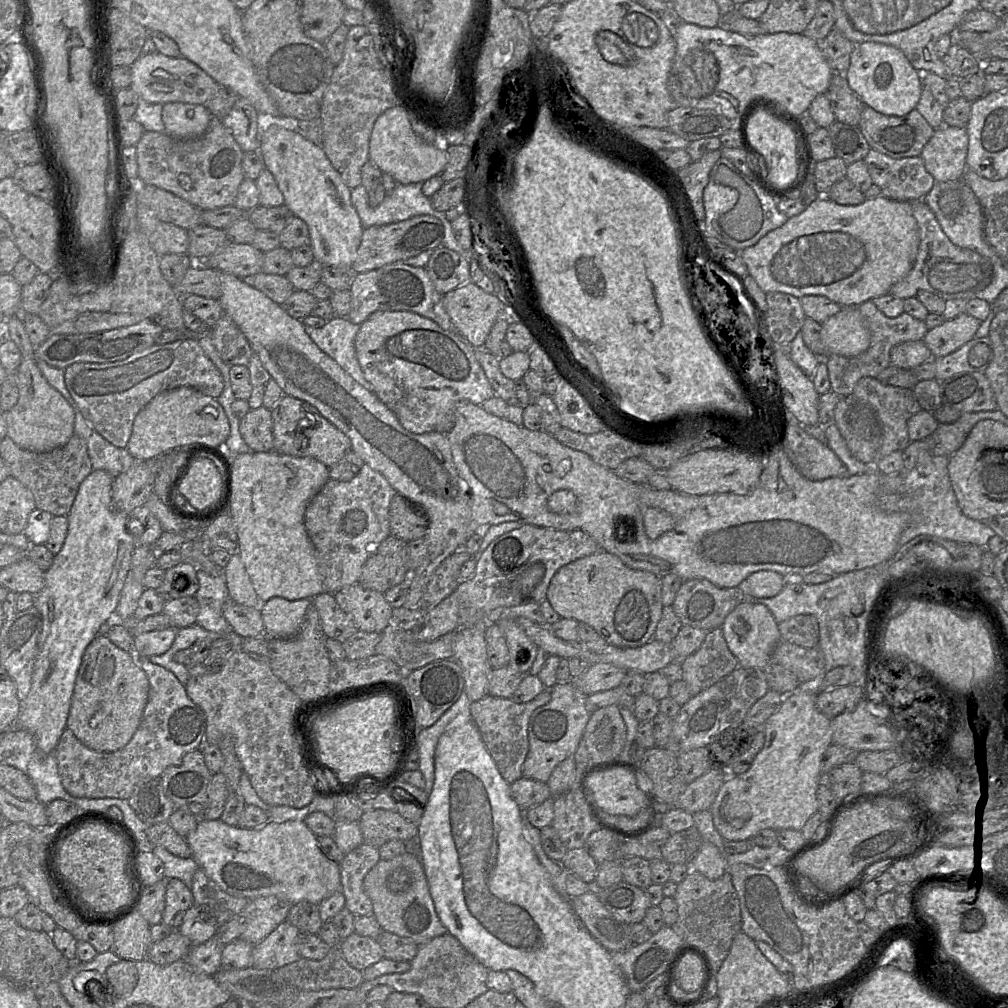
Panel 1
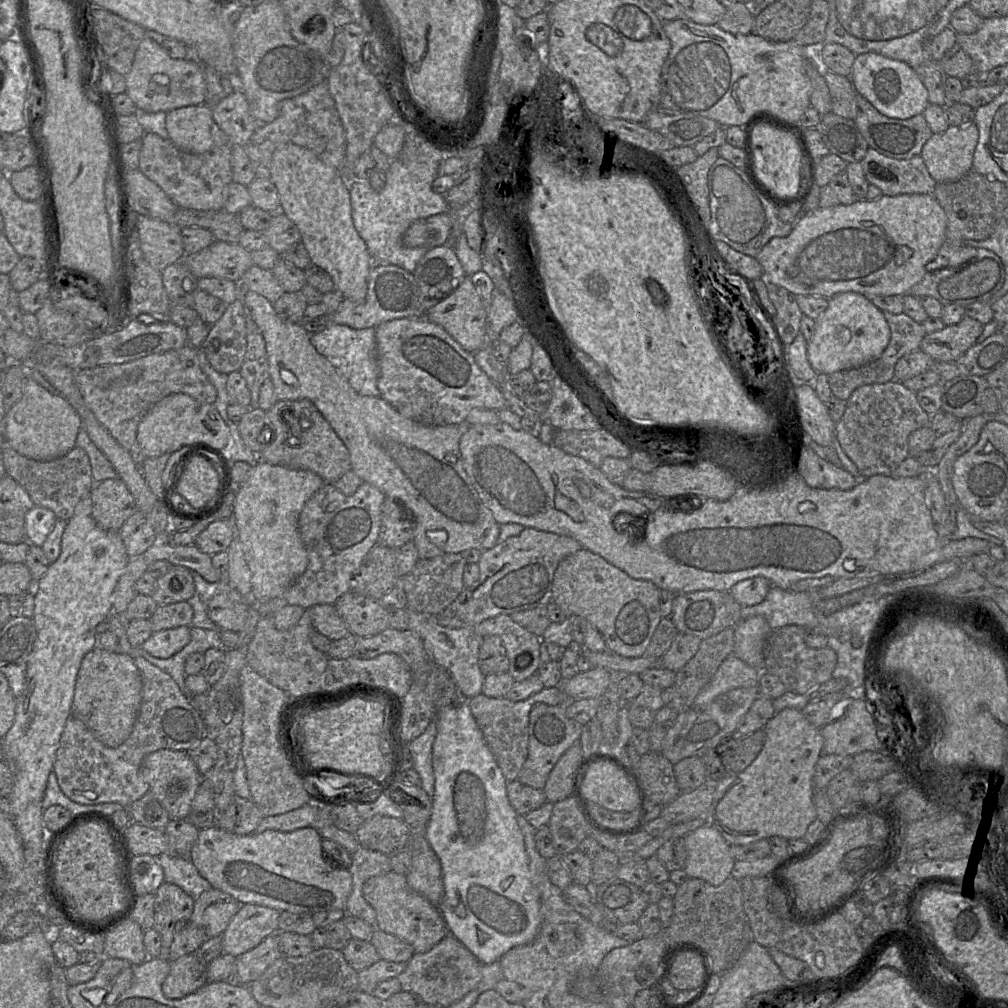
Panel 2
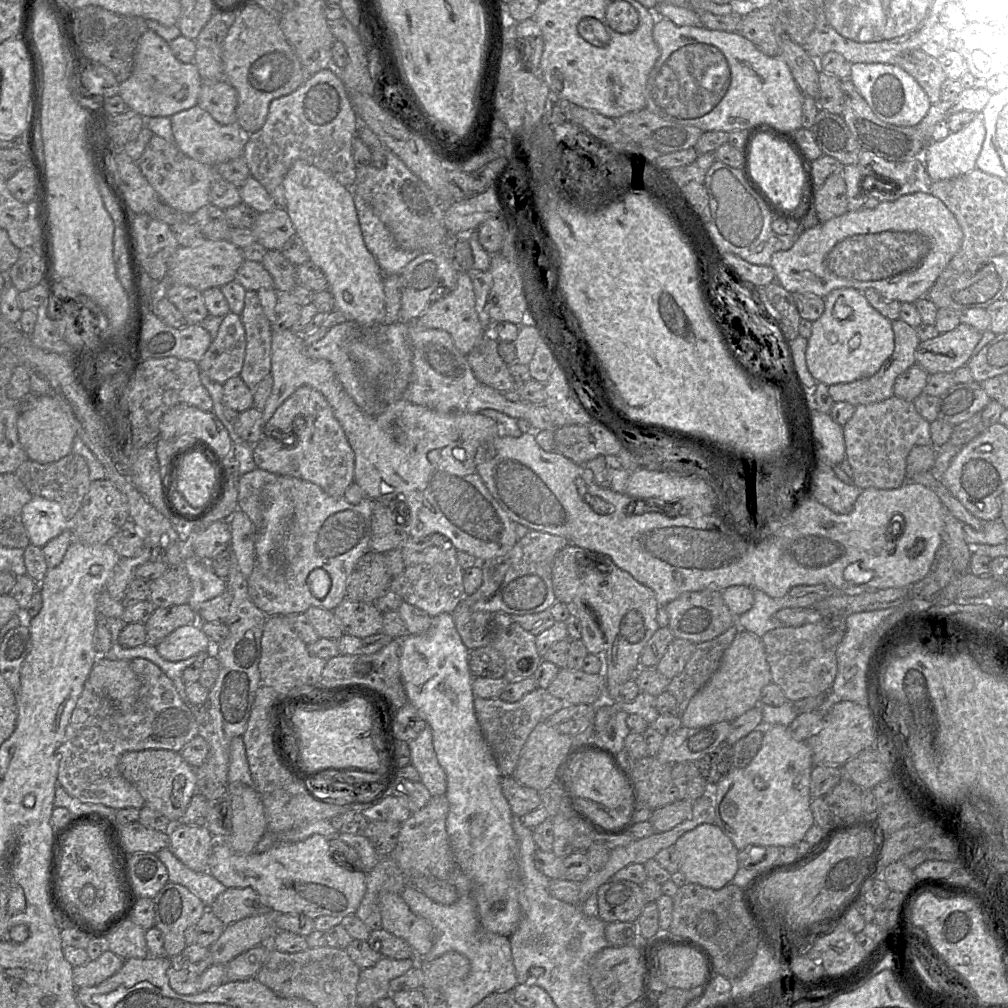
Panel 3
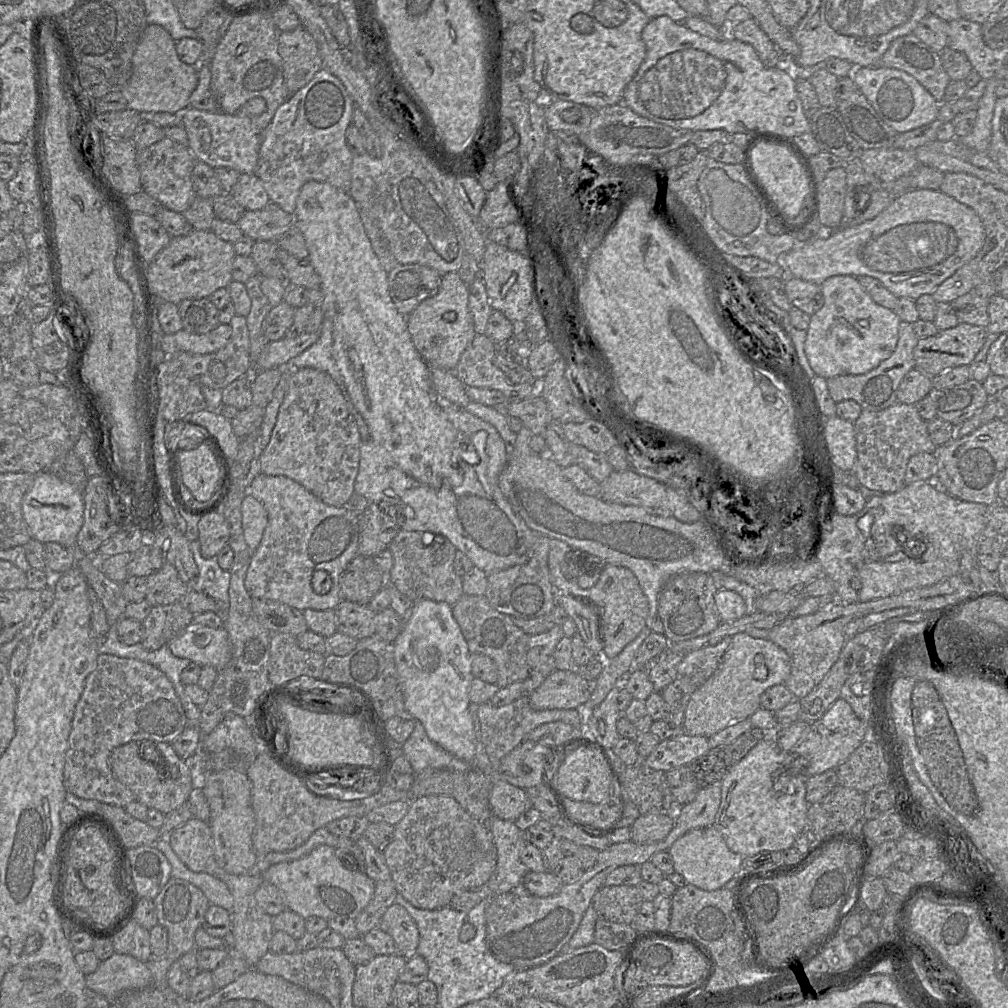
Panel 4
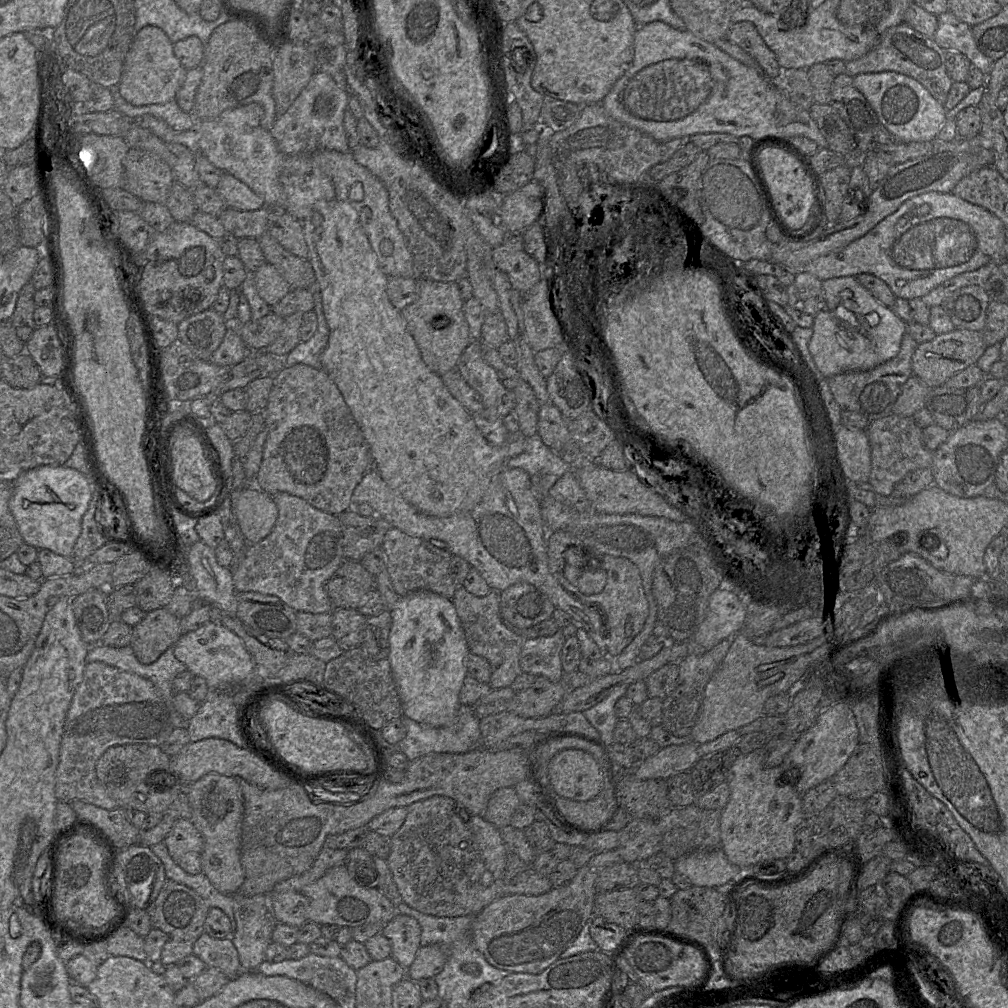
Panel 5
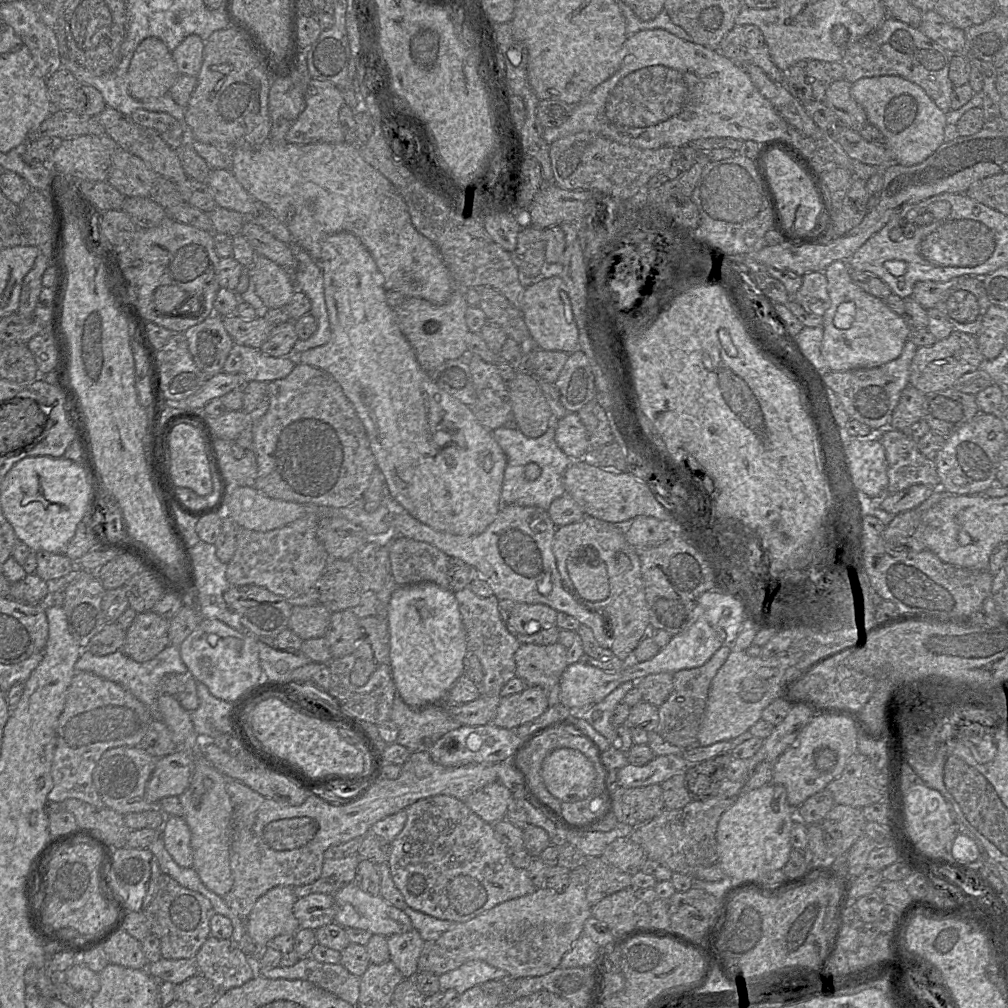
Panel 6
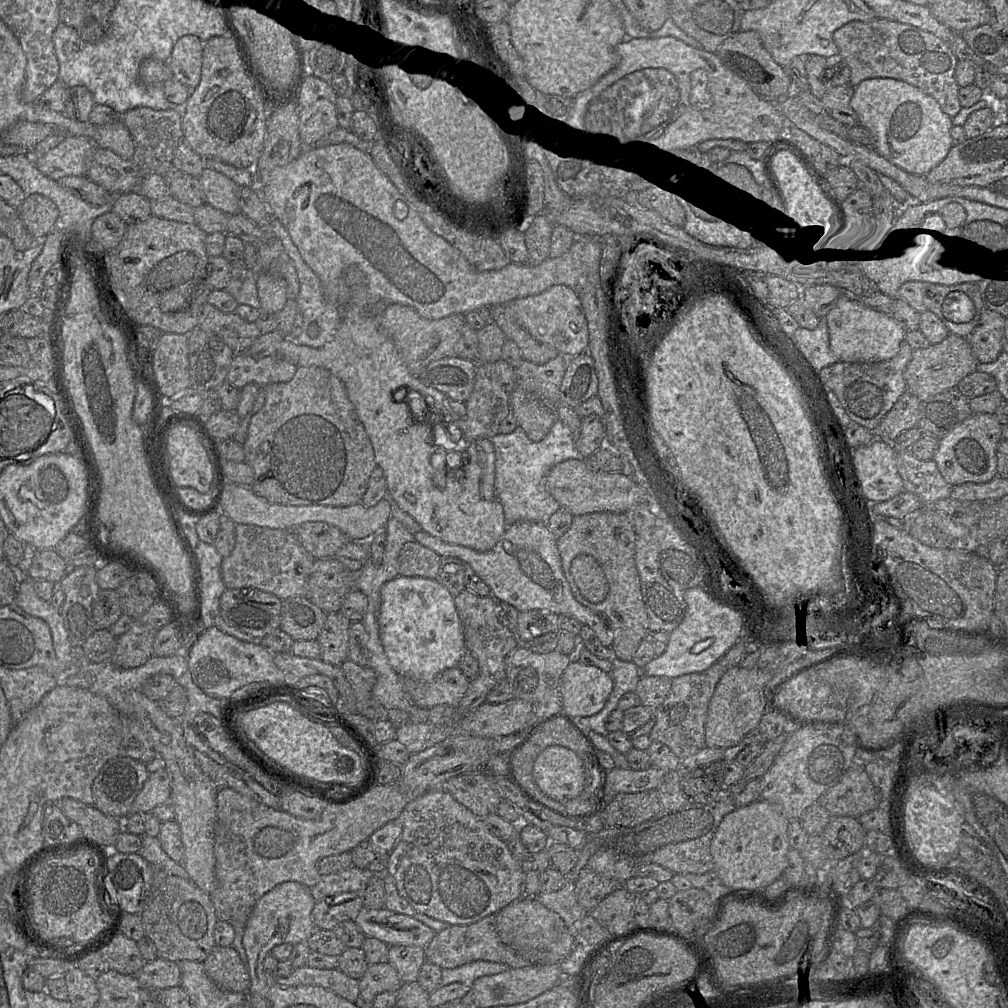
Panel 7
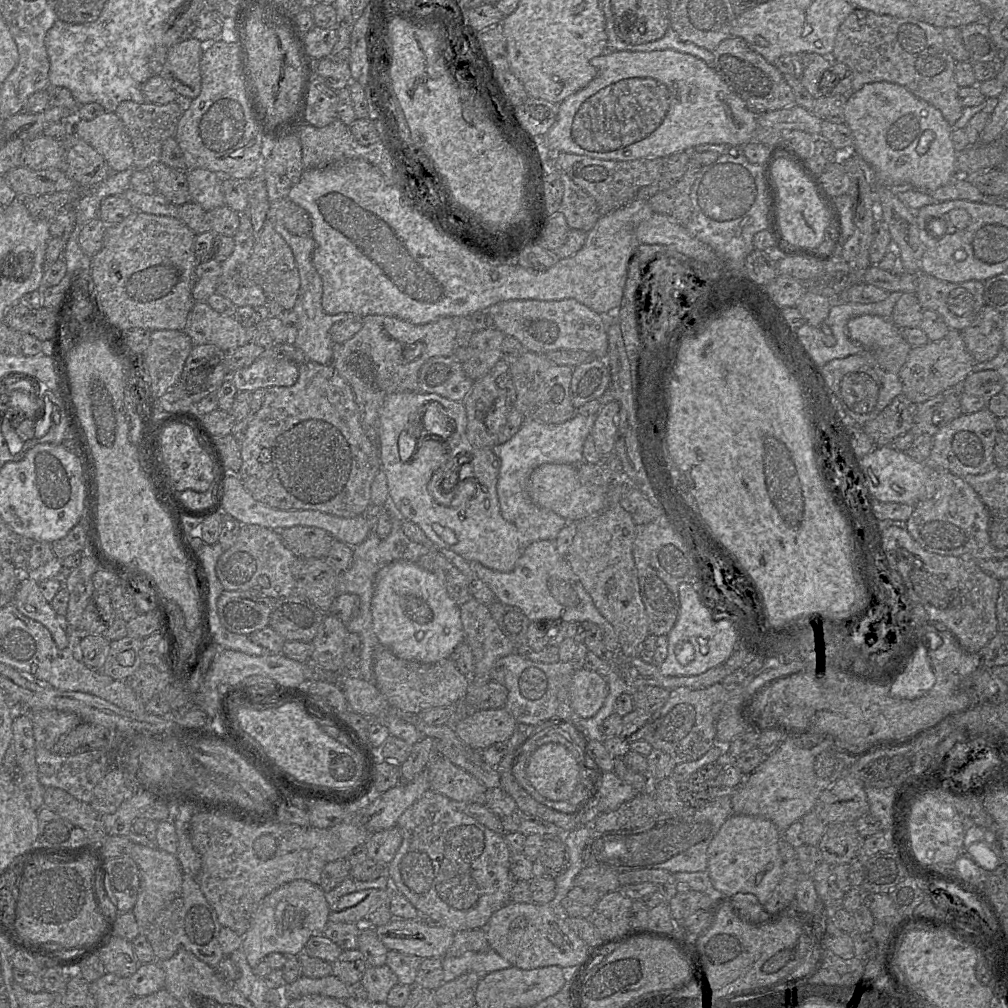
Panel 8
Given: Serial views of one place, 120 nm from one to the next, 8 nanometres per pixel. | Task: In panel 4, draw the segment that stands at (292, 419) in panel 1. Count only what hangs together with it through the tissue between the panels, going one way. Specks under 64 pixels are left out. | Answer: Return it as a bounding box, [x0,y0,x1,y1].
[259,370,362,506]

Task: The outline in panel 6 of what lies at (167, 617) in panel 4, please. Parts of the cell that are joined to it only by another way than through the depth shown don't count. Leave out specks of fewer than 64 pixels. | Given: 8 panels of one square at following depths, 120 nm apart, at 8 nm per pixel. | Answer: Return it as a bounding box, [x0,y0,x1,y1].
[121,611,170,663]

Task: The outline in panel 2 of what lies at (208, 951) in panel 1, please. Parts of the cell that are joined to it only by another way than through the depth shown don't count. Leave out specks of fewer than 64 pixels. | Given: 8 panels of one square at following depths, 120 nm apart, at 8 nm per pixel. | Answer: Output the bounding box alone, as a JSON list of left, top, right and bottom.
[162,953,208,999]

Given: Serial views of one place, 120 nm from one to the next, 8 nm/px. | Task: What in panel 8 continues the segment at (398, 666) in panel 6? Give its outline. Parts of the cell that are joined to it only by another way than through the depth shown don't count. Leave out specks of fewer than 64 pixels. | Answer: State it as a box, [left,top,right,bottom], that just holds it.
[371,562,464,663]

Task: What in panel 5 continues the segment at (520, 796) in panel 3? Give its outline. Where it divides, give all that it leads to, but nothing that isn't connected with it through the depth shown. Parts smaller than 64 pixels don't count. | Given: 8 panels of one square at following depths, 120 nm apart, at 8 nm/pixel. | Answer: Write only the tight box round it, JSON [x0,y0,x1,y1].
[483,787,521,829]

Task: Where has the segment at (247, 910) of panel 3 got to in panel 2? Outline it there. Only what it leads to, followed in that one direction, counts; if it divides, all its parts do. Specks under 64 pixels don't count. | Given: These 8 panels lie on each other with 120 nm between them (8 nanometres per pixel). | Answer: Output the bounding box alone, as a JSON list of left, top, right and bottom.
[189,888,242,938]

